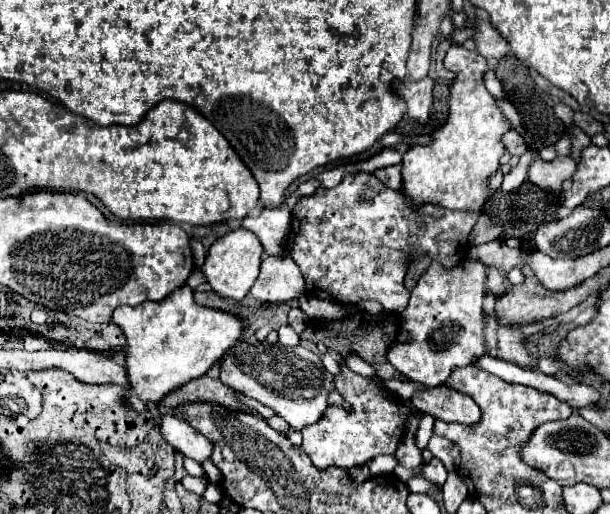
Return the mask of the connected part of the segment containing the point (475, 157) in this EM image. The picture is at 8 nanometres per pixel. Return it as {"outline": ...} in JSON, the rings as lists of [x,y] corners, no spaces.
{"outline":[[[443,17],[441,34],[451,43],[443,65],[453,73],[449,115],[445,125],[431,133],[429,145],[409,143],[409,151],[403,155],[405,195],[415,207],[421,203],[435,203],[447,209],[479,209],[489,197],[485,181],[499,169],[499,157],[507,151],[503,135],[511,129],[511,123],[501,113],[495,97],[485,89],[485,57],[461,47],[451,37],[452,32],[451,22]]]}

